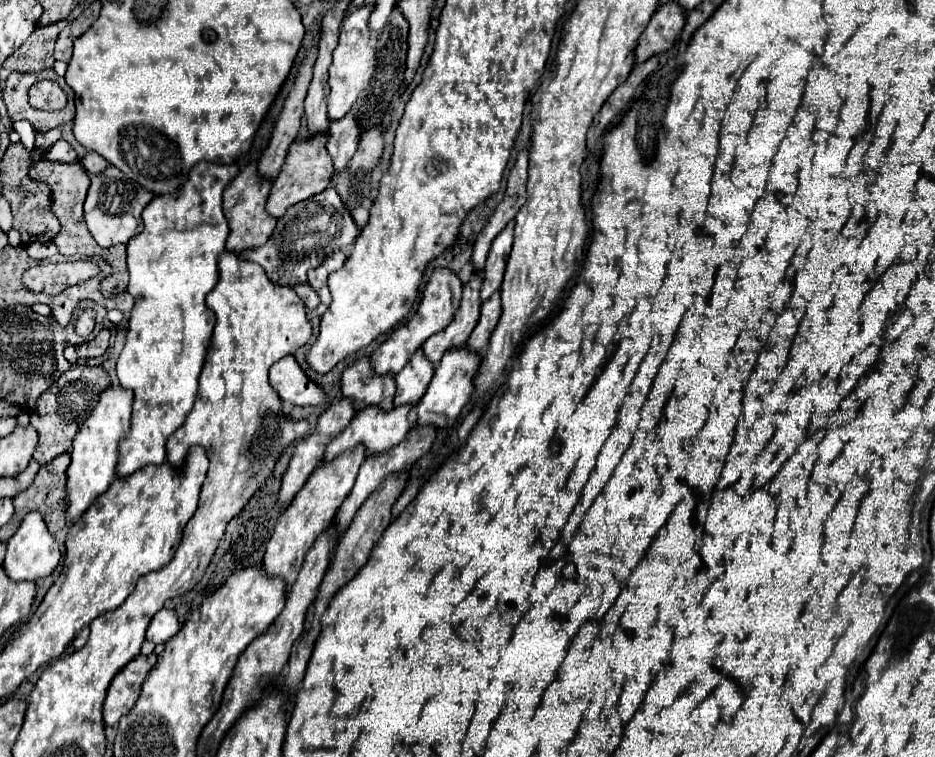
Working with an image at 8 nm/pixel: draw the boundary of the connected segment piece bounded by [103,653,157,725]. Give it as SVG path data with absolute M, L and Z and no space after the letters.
M137 655L131 659L111 681L107 689L107 699L103 705L103 721L105 725L115 725L123 715L131 711L135 701L139 699L143 679L149 669L155 665L157 655Z

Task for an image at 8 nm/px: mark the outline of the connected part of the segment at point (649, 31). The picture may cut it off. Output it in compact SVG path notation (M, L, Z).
M671 1L661 5L651 17L643 35L639 37L635 49L635 63L639 65L651 57L659 57L667 53L675 45L683 25L685 25L685 15L683 11L679 11L679 3Z

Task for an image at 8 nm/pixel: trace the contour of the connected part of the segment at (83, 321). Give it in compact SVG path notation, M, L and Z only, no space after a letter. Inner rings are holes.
M83 311L83 313L79 313L79 317L77 317L77 323L75 323L75 327L77 327L77 333L81 333L81 335L87 335L91 329L93 329L93 325L95 325L95 311Z

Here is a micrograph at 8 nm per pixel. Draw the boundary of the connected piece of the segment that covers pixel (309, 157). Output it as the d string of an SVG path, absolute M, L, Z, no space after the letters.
M319 135L317 139L295 141L289 147L289 153L287 153L287 159L285 159L285 163L281 167L281 173L273 181L269 199L265 203L265 211L271 217L275 217L275 219L283 217L289 205L305 201L305 199L317 195L317 193L321 193L321 191L325 191L329 187L331 175L333 175L333 163L331 163L331 157L325 151L325 145L327 145L327 135Z

